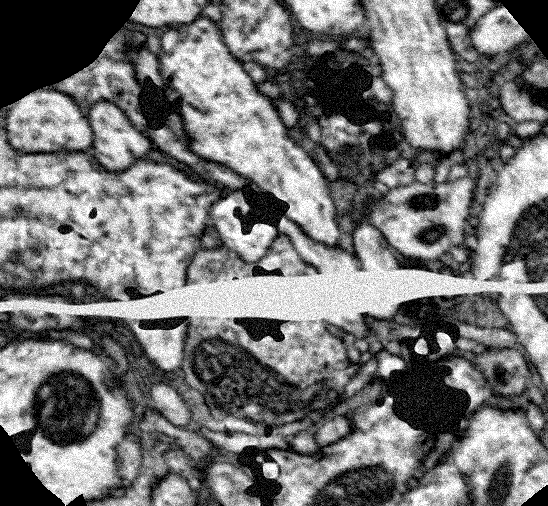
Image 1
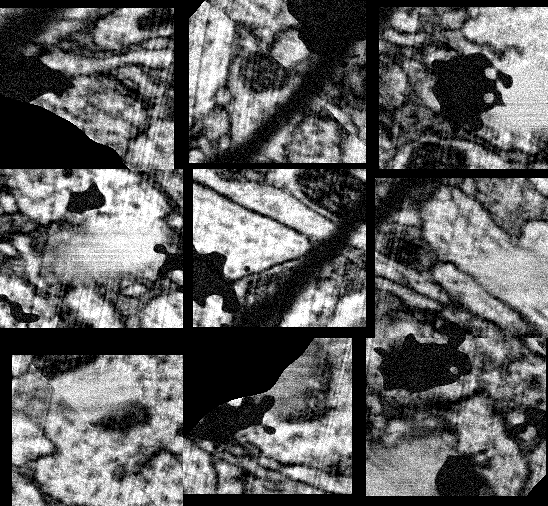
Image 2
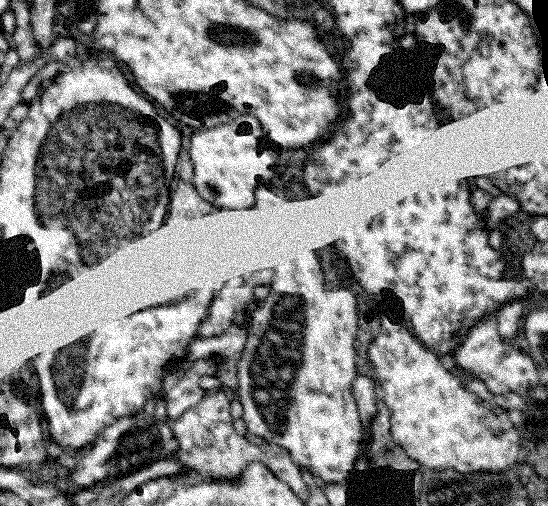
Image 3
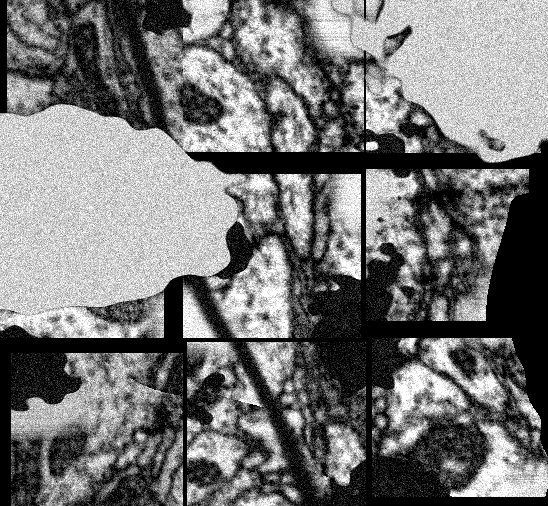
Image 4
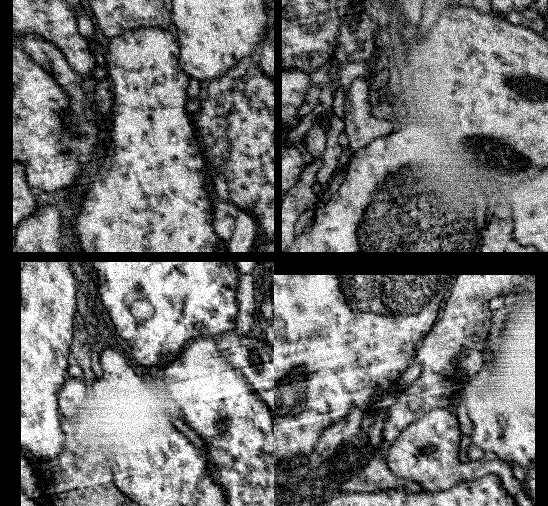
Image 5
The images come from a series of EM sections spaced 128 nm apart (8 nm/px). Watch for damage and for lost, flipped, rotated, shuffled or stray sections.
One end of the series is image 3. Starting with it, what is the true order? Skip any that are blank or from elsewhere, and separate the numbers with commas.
3, 5, 4, 2, 1

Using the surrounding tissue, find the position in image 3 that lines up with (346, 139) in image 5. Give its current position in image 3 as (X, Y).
(25, 91)

